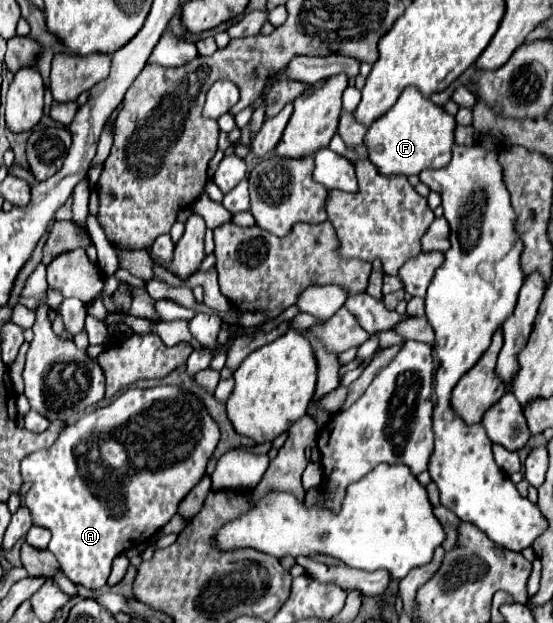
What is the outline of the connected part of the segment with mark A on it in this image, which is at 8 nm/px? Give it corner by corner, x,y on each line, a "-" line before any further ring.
158,385
158,387
152,387
152,389
128,389
126,393
122,393
118,399
114,399
110,405
106,407
100,407
96,411
92,411
90,415
78,419
76,423
72,425
66,425
58,439
54,441
54,445
50,449
42,449
42,451
36,451
36,453
30,453
24,457
22,461
22,479
26,483
30,483
30,489
24,497
24,503
28,505
30,509
30,515
32,515
32,525
38,525
38,527
44,527
50,531
52,539
50,539
50,545
48,545
48,551
58,559
64,575
74,583
74,585
82,585
86,589
100,589
102,585
106,585
108,581
108,573
110,573
110,565
112,565
112,559
120,553
124,553
126,549
130,547
136,547
144,541
148,541
150,537
154,537
174,515
176,515
176,509
180,505
180,501
190,493
190,489
204,477
206,473
206,463
208,459
212,457
216,445
220,441
220,429
218,429
218,423
208,415
204,403
190,391
184,391
182,387
178,385

